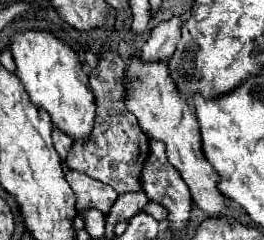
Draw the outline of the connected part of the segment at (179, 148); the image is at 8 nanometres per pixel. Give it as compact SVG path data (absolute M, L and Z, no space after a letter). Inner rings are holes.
M133 57L127 69L127 79L129 79L127 109L137 117L143 133L167 145L167 159L177 169L181 179L187 183L187 187L191 189L193 203L205 213L209 213L211 217L221 215L227 209L227 205L225 205L225 197L217 189L219 175L203 155L199 123L195 119L195 113L189 101L183 99L179 91L175 91L175 83L171 83L171 77L167 77L167 65L151 63L151 67L141 67L139 57ZM135 75L139 75L139 87L135 87Z

